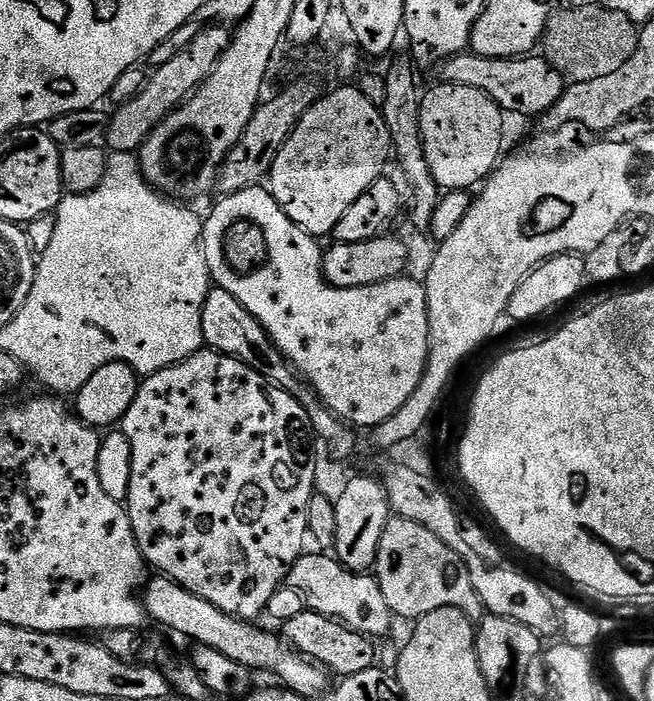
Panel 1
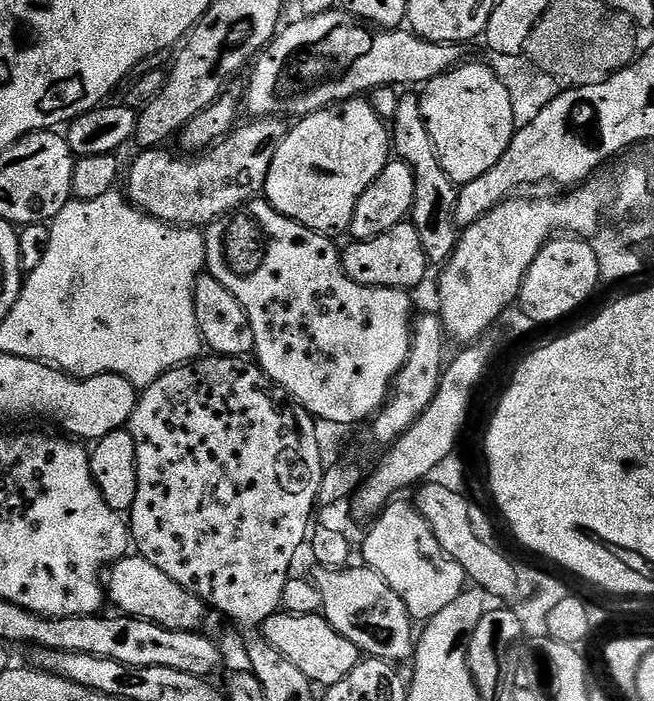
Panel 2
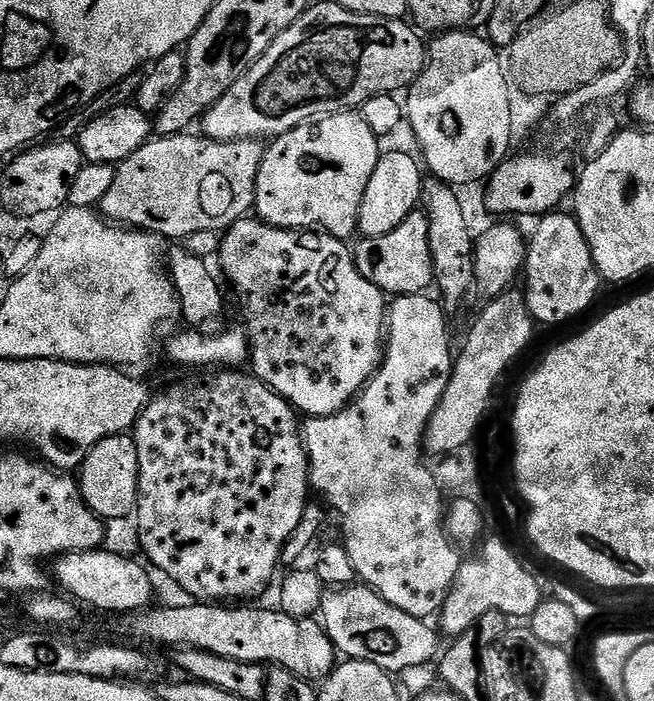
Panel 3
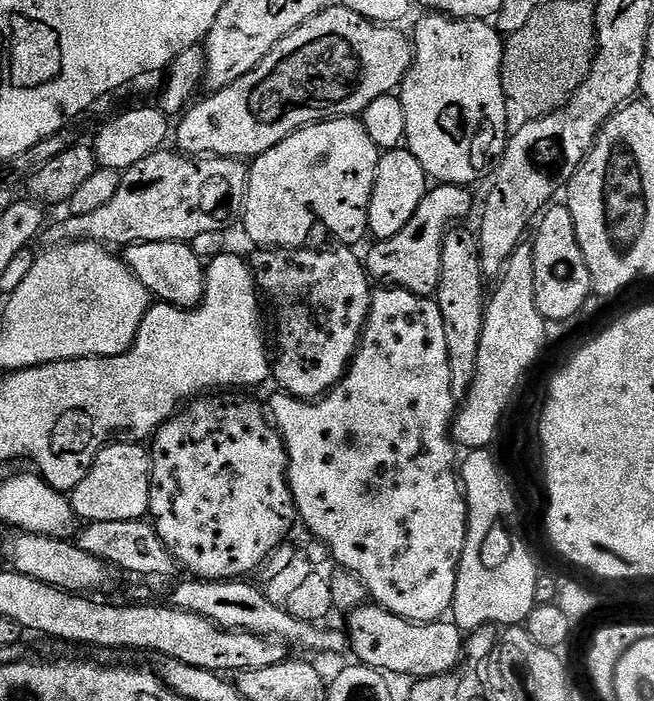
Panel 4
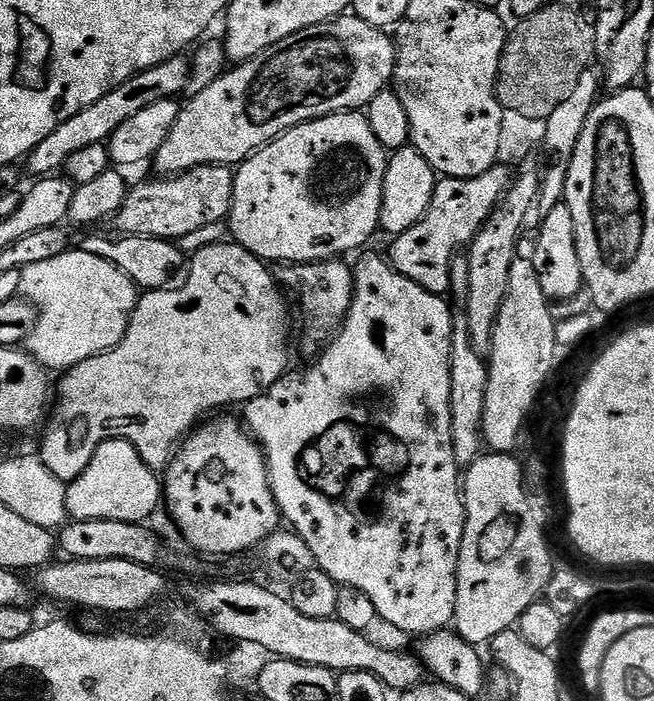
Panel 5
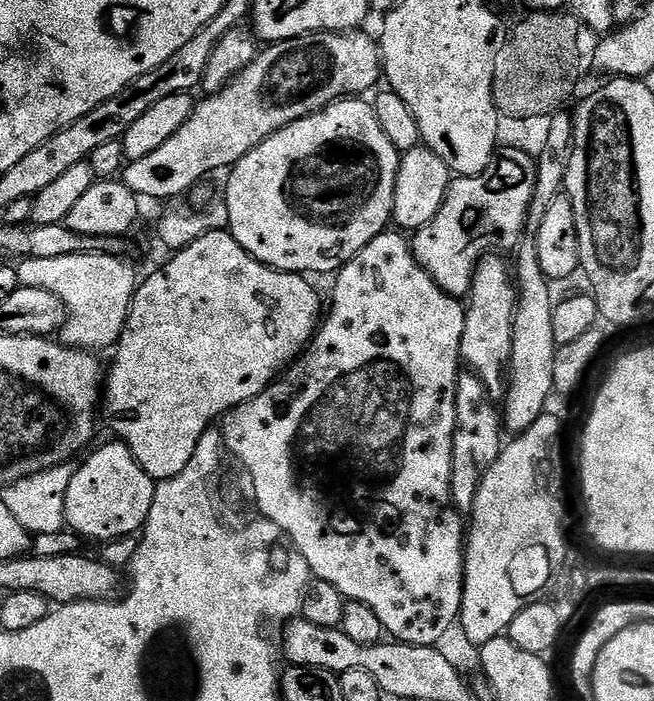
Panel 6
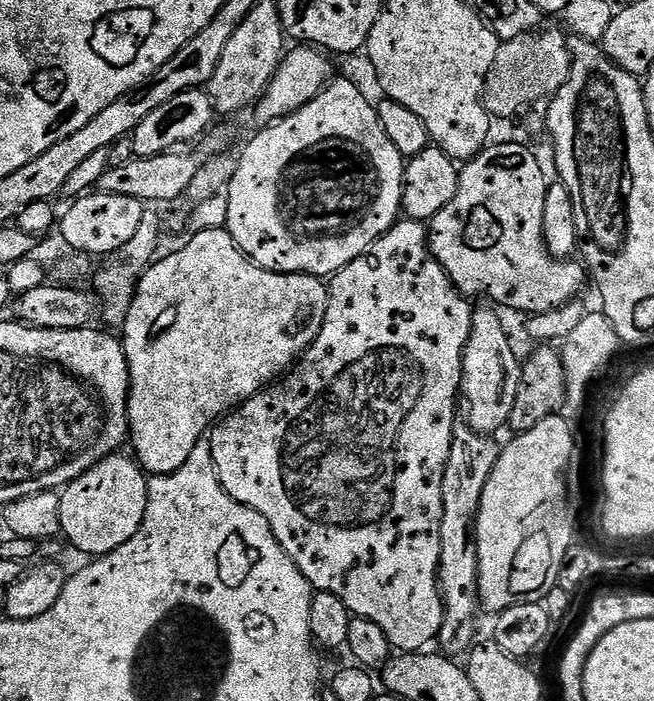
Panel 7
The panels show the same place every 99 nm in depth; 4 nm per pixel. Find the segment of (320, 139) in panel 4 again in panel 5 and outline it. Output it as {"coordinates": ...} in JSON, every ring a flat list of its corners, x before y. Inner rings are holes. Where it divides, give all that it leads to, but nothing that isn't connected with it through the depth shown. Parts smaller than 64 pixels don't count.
{"coordinates":[[353,110,351,112,335,112,332,116,323,116,317,120,311,120,309,124,299,124,296,128,291,128,290,131,284,132,277,138,277,140,271,140,267,146,258,149,258,151,252,153,243,164,239,165,235,169,234,179,232,185,234,186,234,194,232,195,232,210,228,214,227,225,230,229,230,236,233,241,237,244,241,244,247,252,254,254,259,260,265,262,279,262,280,264,312,264,315,260,335,260,337,258,343,257,345,254,343,252,356,252,359,253,364,243,371,238,375,232,378,232,380,228,380,215,382,214,382,182,386,182,386,166,388,165,389,158,388,149,382,146,382,142,378,142,378,138,374,138,374,130,370,130,370,122,368,121,367,115,363,111]]}

